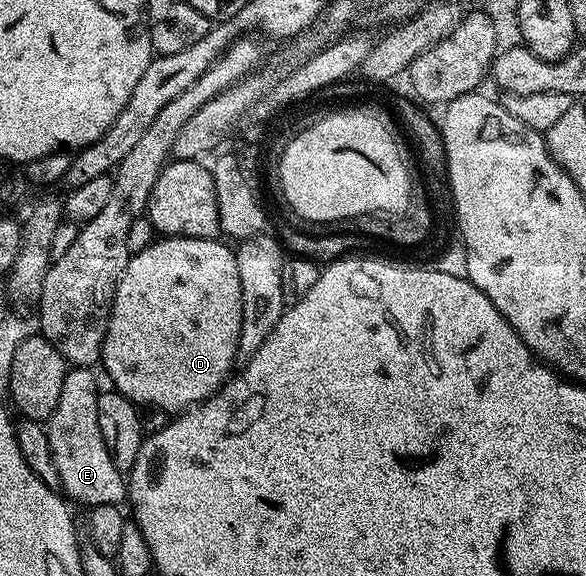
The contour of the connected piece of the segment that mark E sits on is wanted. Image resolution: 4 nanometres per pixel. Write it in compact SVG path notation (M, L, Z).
M73 368L66 373L59 404L55 404L45 426L47 440L51 442L51 460L55 460L55 469L59 471L60 493L70 503L78 502L86 508L103 504L116 506L127 498L126 479L122 470L115 468L107 452L107 444L99 432L99 385L93 372L89 368Z

